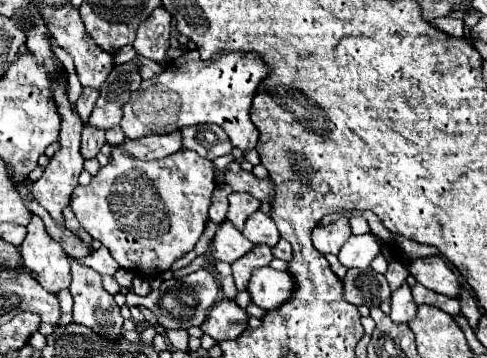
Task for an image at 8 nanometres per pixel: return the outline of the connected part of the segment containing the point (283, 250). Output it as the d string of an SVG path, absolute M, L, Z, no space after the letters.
M281 238L281 240L279 240L279 244L277 244L277 246L273 246L271 250L273 250L273 256L275 256L275 258L287 260L287 262L293 258L293 250L291 250L291 244L289 244L287 240L283 240L283 238Z

